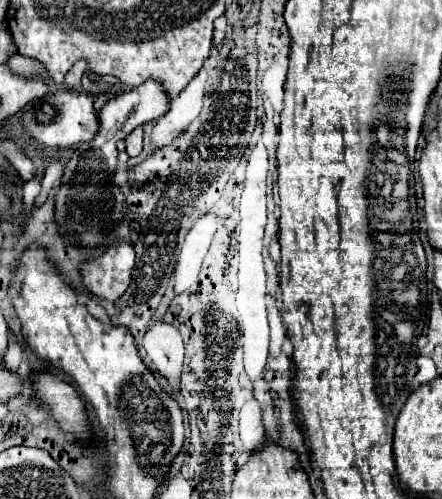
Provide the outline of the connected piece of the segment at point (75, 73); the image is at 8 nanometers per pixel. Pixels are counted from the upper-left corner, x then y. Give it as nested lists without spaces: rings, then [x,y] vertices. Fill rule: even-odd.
[[[84,59],[78,60],[67,74],[65,84],[68,88],[77,89],[81,86],[81,78],[87,68],[87,62]]]

